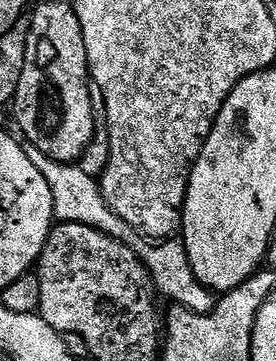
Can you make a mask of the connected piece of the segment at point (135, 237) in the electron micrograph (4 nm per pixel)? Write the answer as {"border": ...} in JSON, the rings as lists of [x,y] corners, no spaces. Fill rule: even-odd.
{"border":[[[35,149],[30,150],[30,158],[36,164],[36,168],[40,168],[44,180],[48,180],[48,188],[52,188],[54,217],[58,222],[88,224],[131,246],[136,253],[142,255],[143,264],[149,268],[150,274],[154,277],[154,285],[165,297],[167,294],[171,298],[169,300],[171,303],[183,306],[186,310],[197,314],[208,314],[214,309],[215,295],[207,286],[200,284],[200,280],[196,280],[196,272],[192,272],[192,264],[188,260],[186,245],[182,242],[181,237],[171,236],[158,241],[147,240],[106,203],[99,179],[88,176],[88,172],[84,172],[81,165],[58,162]]]}

